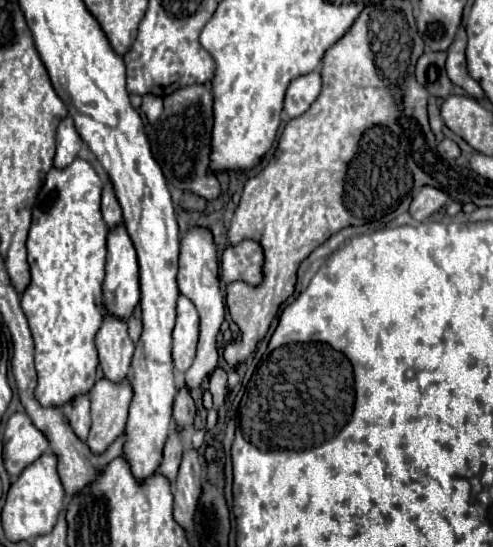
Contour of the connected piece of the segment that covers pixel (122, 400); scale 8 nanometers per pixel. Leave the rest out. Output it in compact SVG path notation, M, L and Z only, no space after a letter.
M107 379L95 383L89 391L91 397L91 431L87 445L93 455L103 455L107 447L123 433L131 401L131 385L115 385Z

